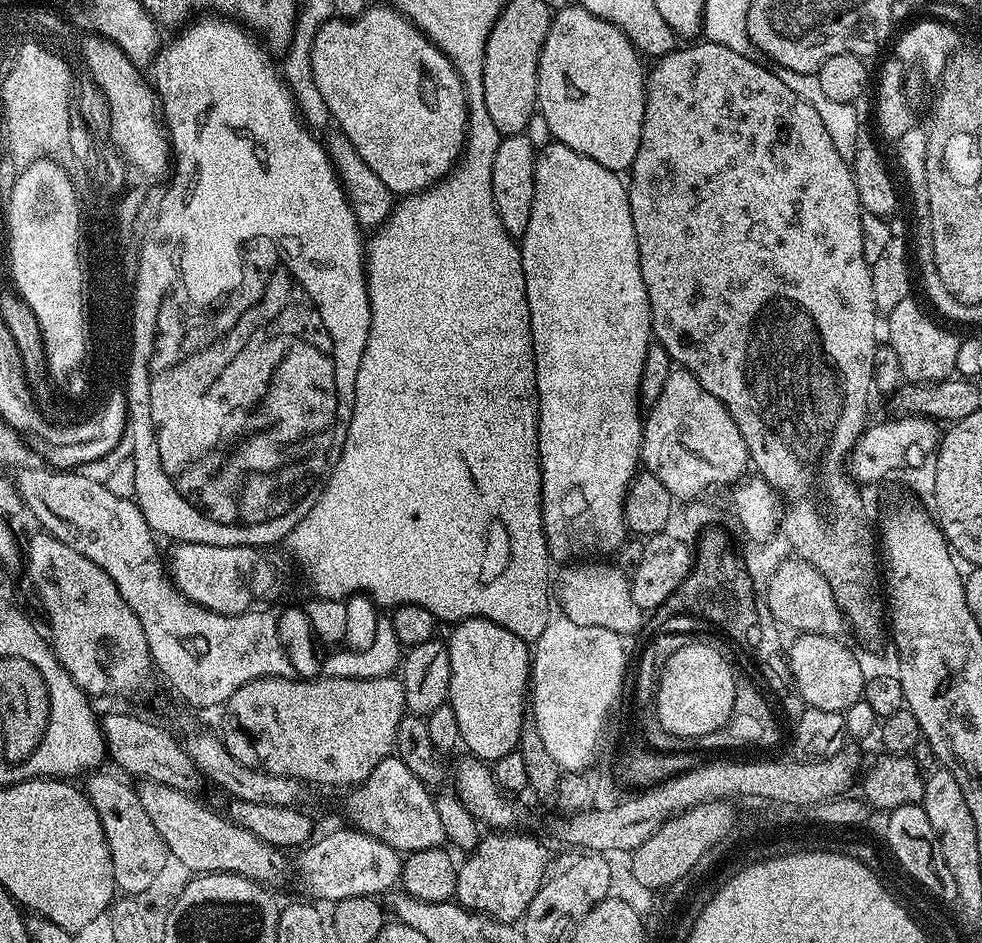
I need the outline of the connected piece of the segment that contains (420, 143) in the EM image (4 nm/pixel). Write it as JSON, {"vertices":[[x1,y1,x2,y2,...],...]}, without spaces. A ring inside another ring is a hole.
{"vertices":[[395,8,369,11,368,40,352,40,353,25,328,19,312,44,313,82,325,100,336,128,349,139,350,148,385,183,392,194,423,192,448,175,463,147,468,126,464,84,451,62]]}

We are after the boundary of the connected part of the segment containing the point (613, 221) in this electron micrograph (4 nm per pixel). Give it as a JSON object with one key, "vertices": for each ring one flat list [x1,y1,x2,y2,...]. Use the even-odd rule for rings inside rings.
{"vertices":[[549,142,536,153,534,166,534,196,530,216,523,236,519,237,520,265,524,275,524,289,528,303,528,317,532,331,532,357,536,363,536,397,540,403,538,414,538,450,540,462,540,509,544,523,544,537,548,543,548,555,553,561,584,562,589,558,608,558,620,551,626,539,624,526,624,495,628,483,638,471,640,464,640,430,642,405,640,402,640,378,642,362,650,343,652,319,648,299,640,273,640,255,634,234,634,222,630,218,630,202,625,181,606,166,598,166,590,158,570,150,570,146]]}

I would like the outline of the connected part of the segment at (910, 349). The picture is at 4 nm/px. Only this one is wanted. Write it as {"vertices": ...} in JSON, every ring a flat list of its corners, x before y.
{"vertices":[[909,298,898,303,886,314,888,320,888,340,892,343,892,352,896,355,896,364,905,377,905,381,914,384,934,384,938,380,947,380,956,371,959,335,947,332,940,324,935,324,922,309]]}

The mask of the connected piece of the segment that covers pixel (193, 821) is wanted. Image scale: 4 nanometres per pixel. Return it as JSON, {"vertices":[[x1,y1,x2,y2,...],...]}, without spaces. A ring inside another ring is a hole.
{"vertices":[[147,782,141,783,137,787,136,793,142,802,142,810,146,810,154,830,158,830,167,855,171,859,173,856,182,867,189,868,189,873,233,872,235,876,245,876,246,879,254,880,256,883,265,886,273,886,272,884,278,883,283,878,285,853,281,849,262,842,262,838,250,834,250,830,239,828,234,821,228,819,227,815,220,813,219,816,214,809,207,808,204,804,199,804,195,795,179,792,161,784]]}

